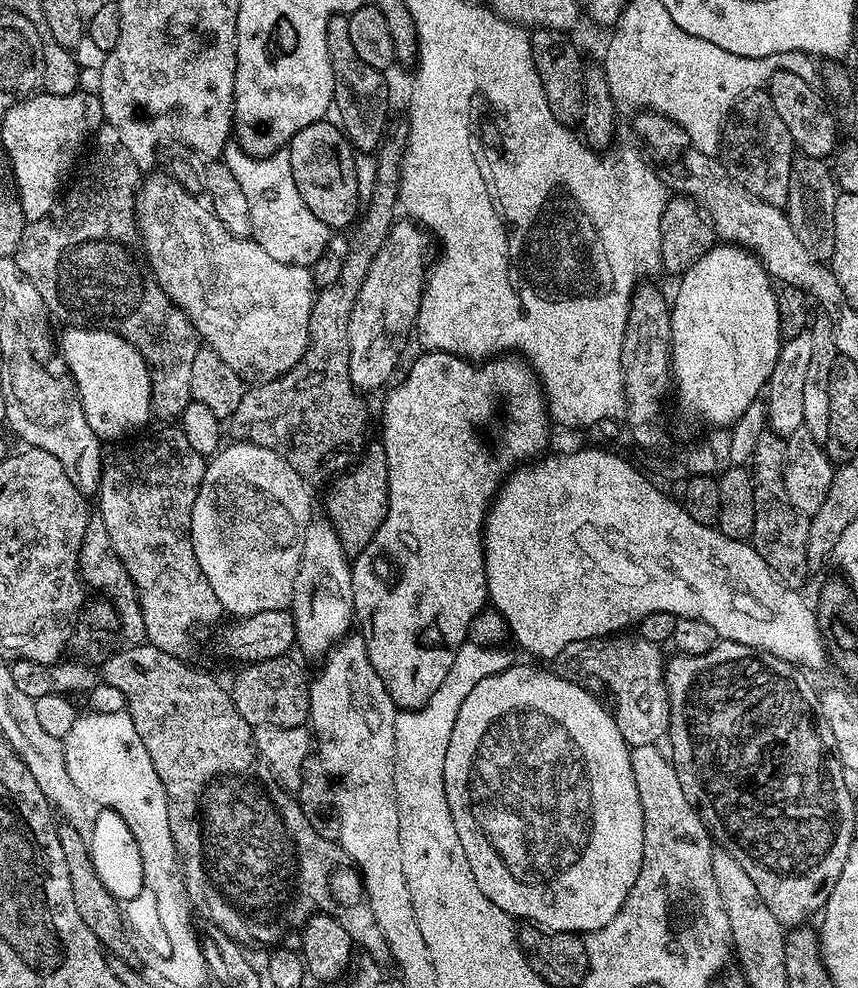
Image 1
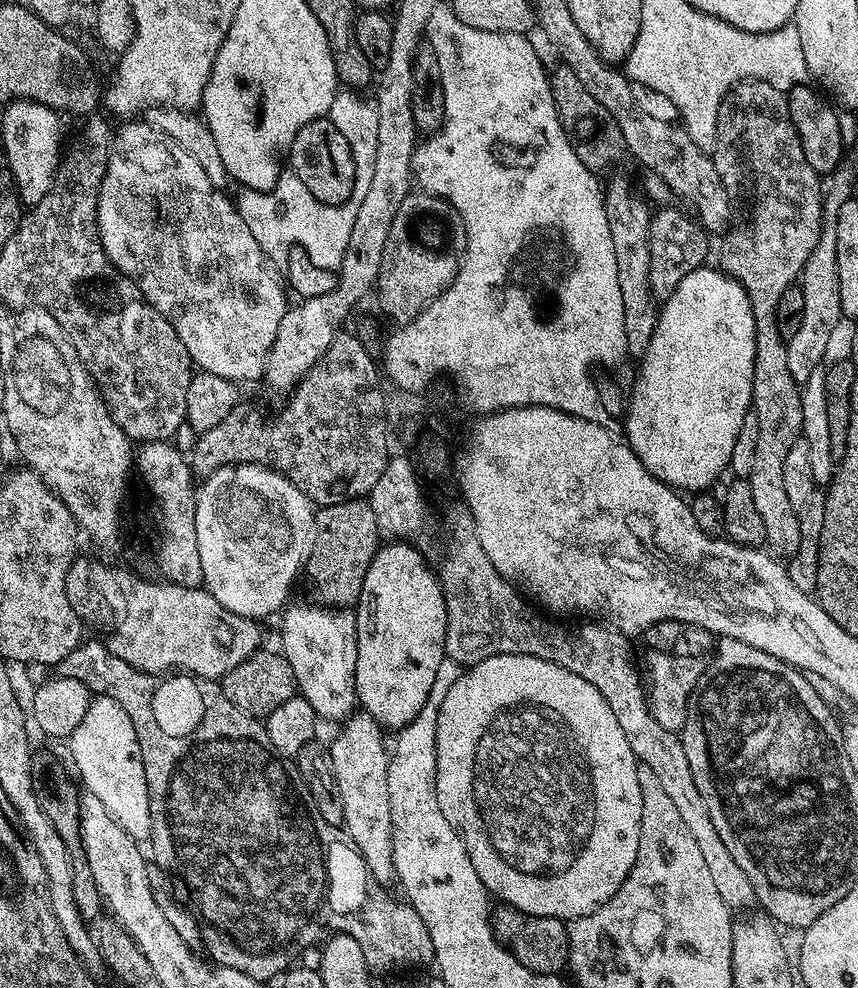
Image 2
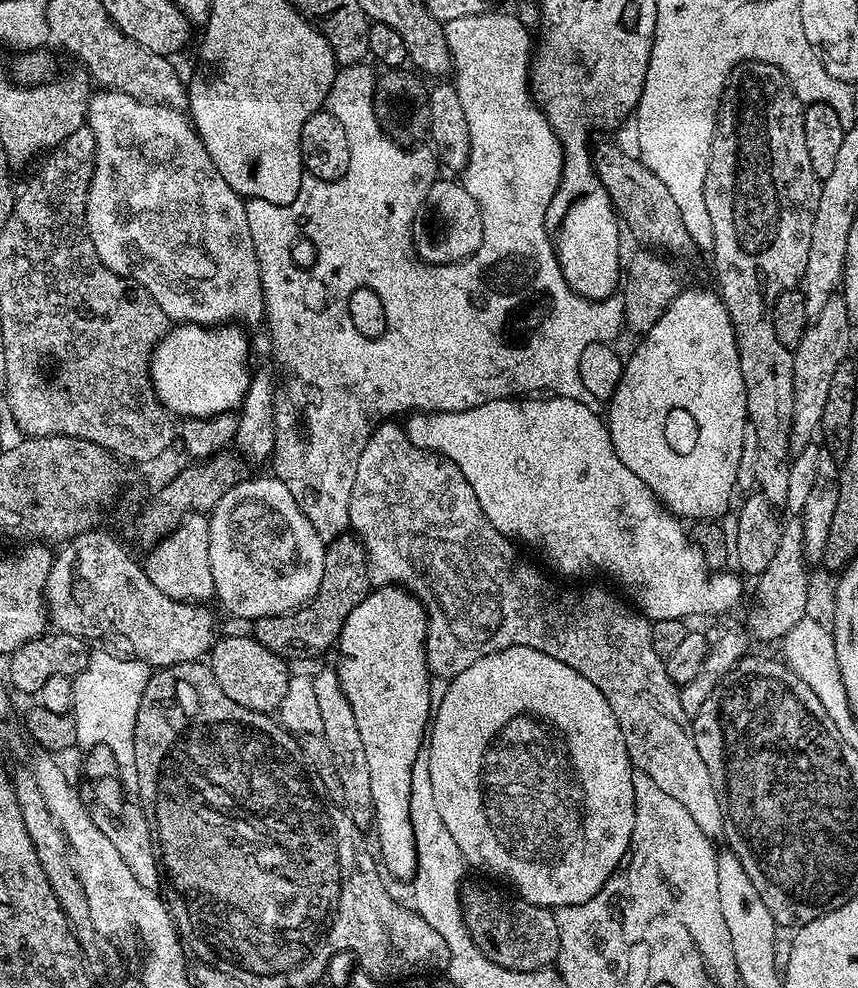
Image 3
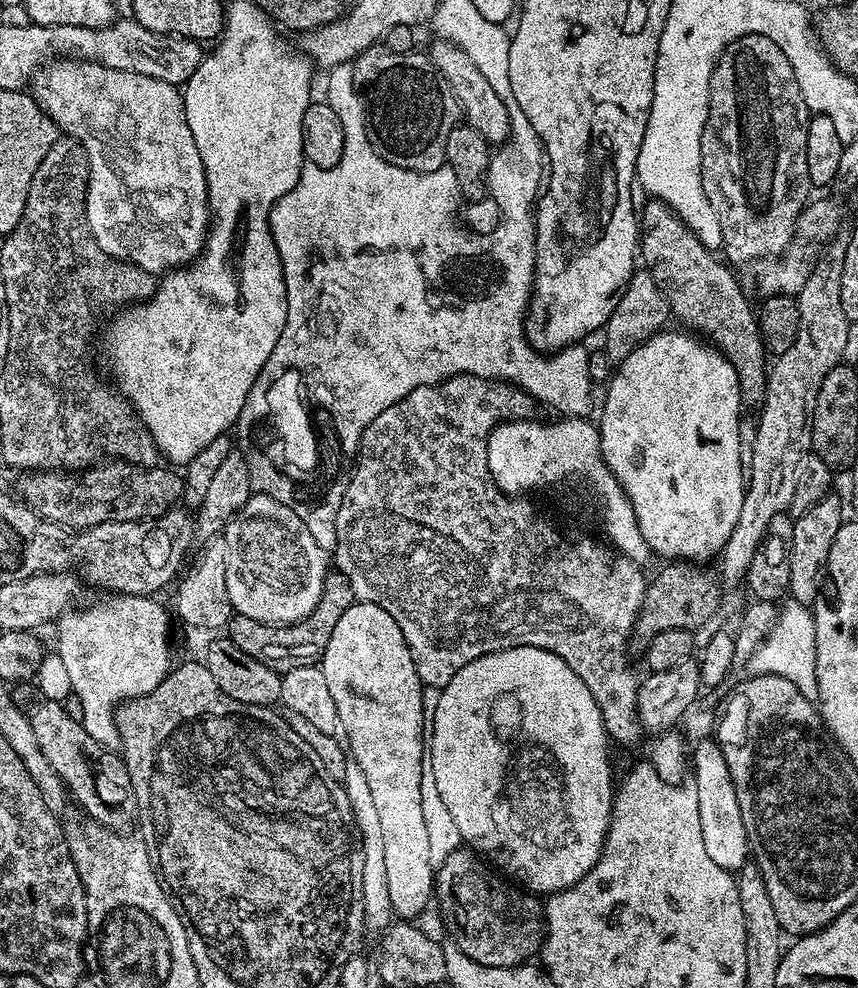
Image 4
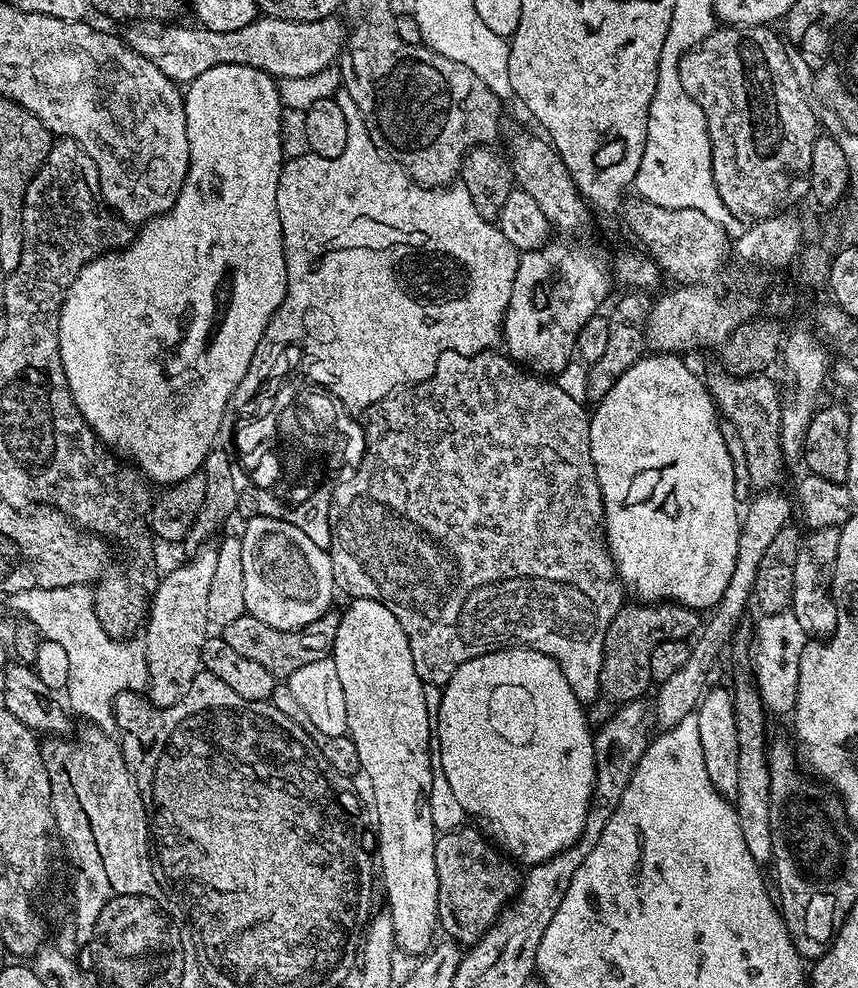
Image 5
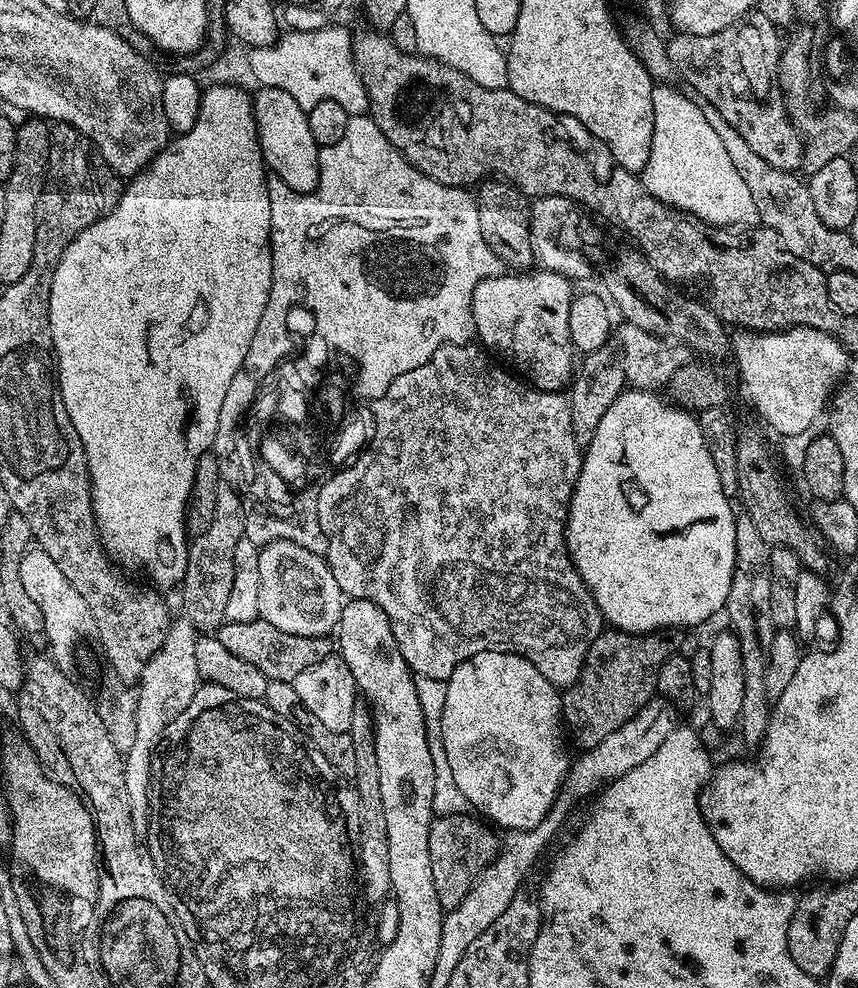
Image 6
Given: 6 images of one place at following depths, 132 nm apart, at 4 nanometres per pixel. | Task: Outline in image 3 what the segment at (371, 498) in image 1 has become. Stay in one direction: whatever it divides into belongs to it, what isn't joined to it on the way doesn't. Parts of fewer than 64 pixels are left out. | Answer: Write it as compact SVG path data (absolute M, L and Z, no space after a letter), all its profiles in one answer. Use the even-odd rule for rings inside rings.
M343 534L327 541L324 549L322 582L315 596L307 604L293 611L284 612L281 616L263 616L261 620L257 620L251 625L251 635L255 636L256 641L266 650L285 658L297 656L298 659L304 660L307 656L322 655L327 648L335 649L342 634L342 626L346 626L346 618L350 618L354 606L358 606L368 597L370 591L368 569L368 555L364 553L364 545L356 539L355 535Z

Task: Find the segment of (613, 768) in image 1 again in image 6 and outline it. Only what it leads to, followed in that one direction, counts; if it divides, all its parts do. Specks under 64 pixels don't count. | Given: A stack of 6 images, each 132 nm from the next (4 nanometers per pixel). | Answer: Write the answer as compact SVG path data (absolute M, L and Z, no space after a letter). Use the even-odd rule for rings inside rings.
M513 652L474 654L474 658L466 658L466 662L459 664L446 682L446 706L440 715L438 727L440 729L440 737L444 743L446 762L450 762L450 774L454 774L454 782L457 784L458 790L462 790L462 794L466 794L469 805L473 809L477 808L475 811L485 821L495 825L497 829L504 828L503 830L521 832L527 828L538 826L542 822L542 818L546 818L546 814L551 810L552 804L556 800L556 795L560 793L560 785L564 783L570 763L570 756L560 752L560 732L562 736L560 697L561 693L558 689L550 682L546 682L546 678L542 678L542 673L538 671L538 666L534 666L529 660Z

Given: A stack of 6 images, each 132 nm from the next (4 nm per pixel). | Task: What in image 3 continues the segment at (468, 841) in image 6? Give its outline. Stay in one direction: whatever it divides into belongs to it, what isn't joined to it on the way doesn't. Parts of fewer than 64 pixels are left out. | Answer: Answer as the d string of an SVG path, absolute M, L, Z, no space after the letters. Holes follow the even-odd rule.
M468 882L463 885L460 893L464 925L468 928L470 938L476 943L476 948L482 950L482 954L486 954L490 962L515 972L539 972L555 965L560 953L555 911L534 906L511 891L492 884Z

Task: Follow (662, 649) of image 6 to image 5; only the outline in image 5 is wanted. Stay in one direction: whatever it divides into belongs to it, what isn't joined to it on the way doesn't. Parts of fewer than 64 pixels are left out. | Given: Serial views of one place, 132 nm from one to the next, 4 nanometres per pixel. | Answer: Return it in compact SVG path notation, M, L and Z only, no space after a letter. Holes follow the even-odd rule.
M628 602L623 608L614 614L614 622L606 630L606 642L604 643L604 661L600 671L600 695L603 703L619 706L643 697L648 684L653 683L650 674L650 654L658 642L667 640L688 640L695 637L702 627L702 616L697 609L687 608L684 604L675 602Z

